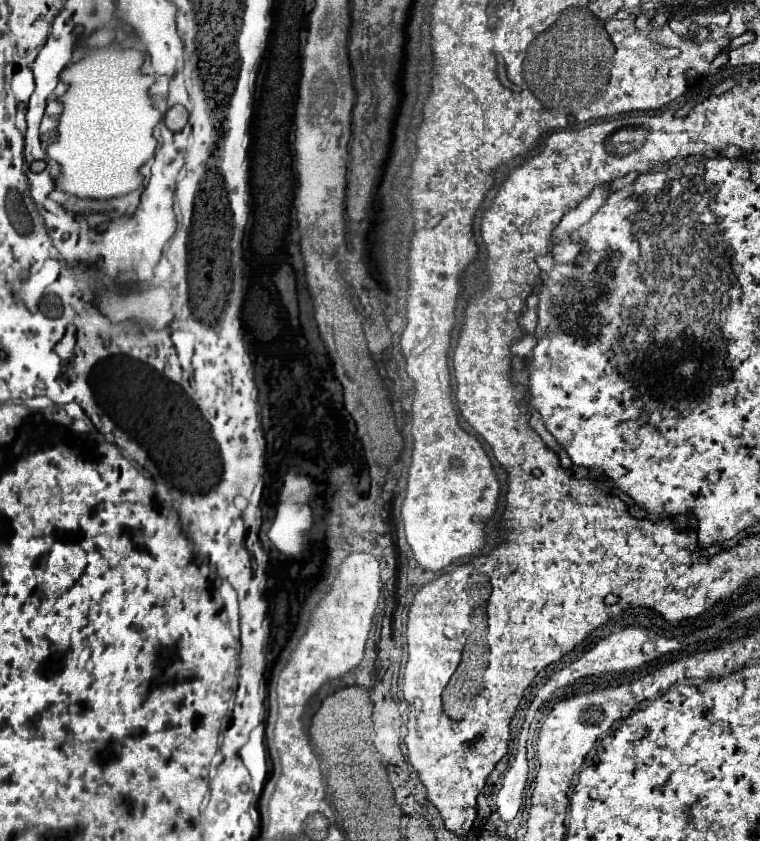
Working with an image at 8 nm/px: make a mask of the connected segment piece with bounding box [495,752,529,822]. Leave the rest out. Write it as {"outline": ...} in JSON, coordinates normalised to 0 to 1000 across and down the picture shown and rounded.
{"outline":[[[680,894],[680,901],[662,920],[662,932],[651,949],[654,966],[662,977],[672,977],[678,968],[686,963],[688,937],[693,935],[693,918],[696,918],[696,916],[688,916],[688,901],[693,901],[693,894]]]}

